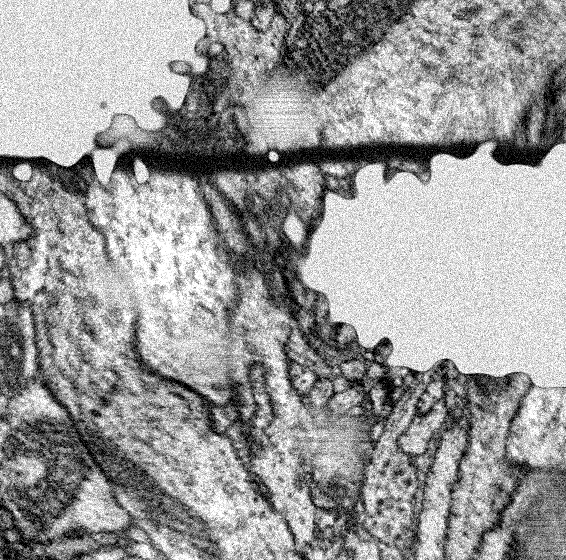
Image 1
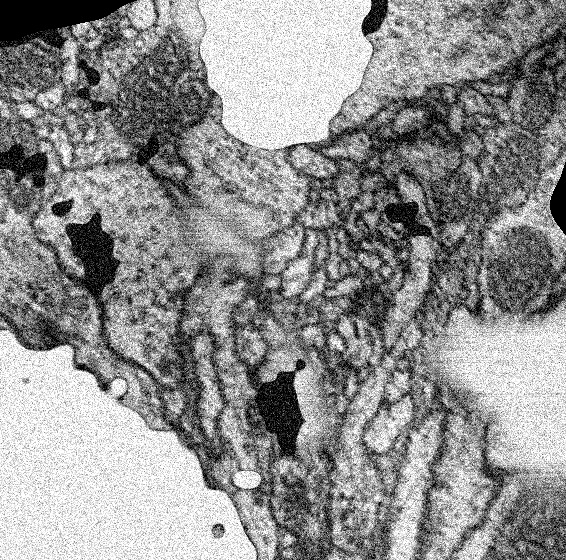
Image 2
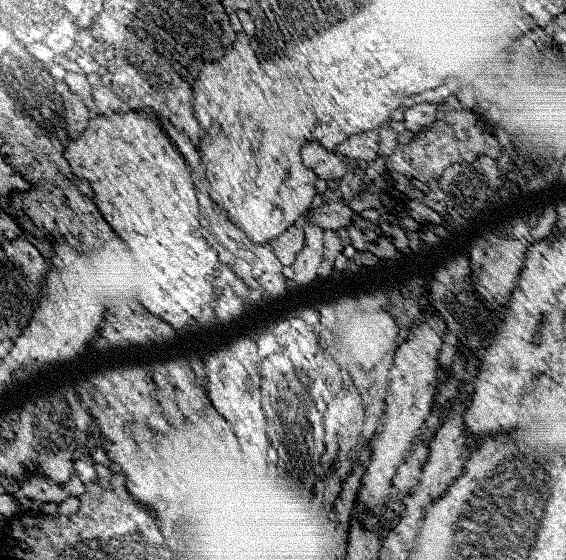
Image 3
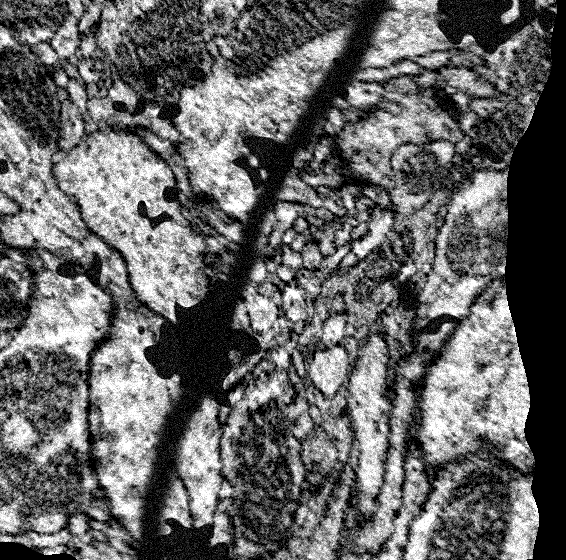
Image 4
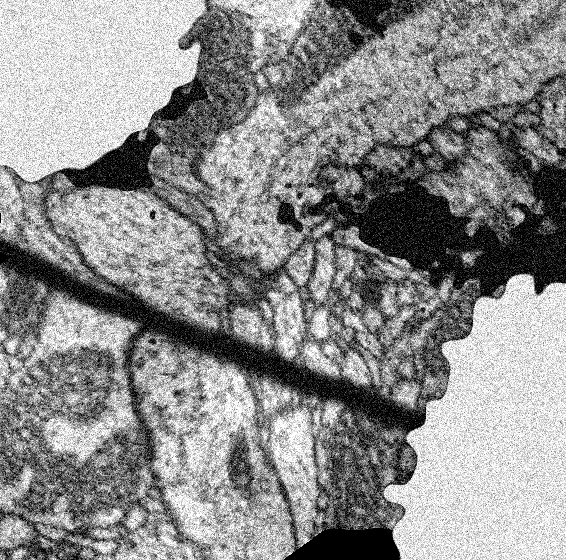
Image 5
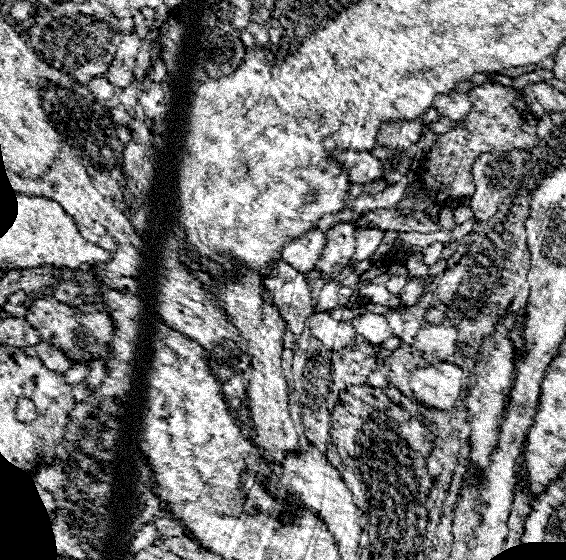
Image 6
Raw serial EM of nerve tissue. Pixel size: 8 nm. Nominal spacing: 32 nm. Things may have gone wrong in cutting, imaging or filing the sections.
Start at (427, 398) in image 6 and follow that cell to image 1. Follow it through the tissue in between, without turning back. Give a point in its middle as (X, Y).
(423, 427)

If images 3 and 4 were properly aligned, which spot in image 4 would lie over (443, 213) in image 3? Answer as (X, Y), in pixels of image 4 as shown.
(393, 189)

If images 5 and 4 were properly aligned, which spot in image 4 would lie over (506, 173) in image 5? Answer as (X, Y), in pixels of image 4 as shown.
(428, 111)

